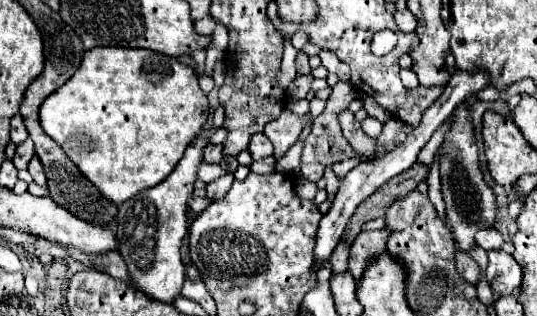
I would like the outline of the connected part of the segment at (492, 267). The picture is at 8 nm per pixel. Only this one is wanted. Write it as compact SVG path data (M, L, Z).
M503 250L489 252L489 266L487 266L487 280L495 294L507 296L515 288L521 286L521 266L515 258Z

